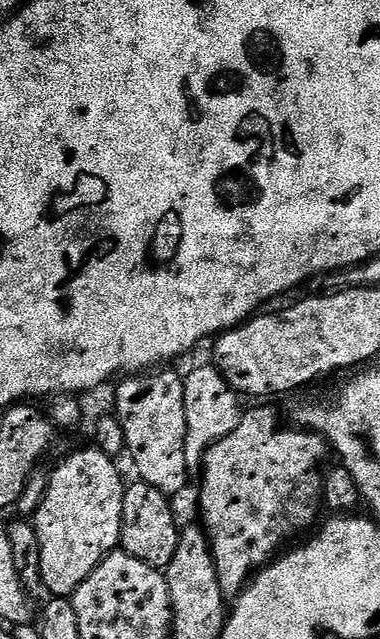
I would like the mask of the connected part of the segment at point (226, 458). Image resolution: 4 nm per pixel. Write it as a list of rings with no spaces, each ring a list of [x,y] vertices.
[[[270,408],[243,411],[236,430],[219,435],[200,461],[201,523],[210,538],[220,590],[227,598],[237,597],[255,573],[294,542],[289,540],[301,532],[309,533],[309,528],[319,523],[322,459],[328,453],[328,444],[316,432],[290,428],[278,428],[278,416]]]

